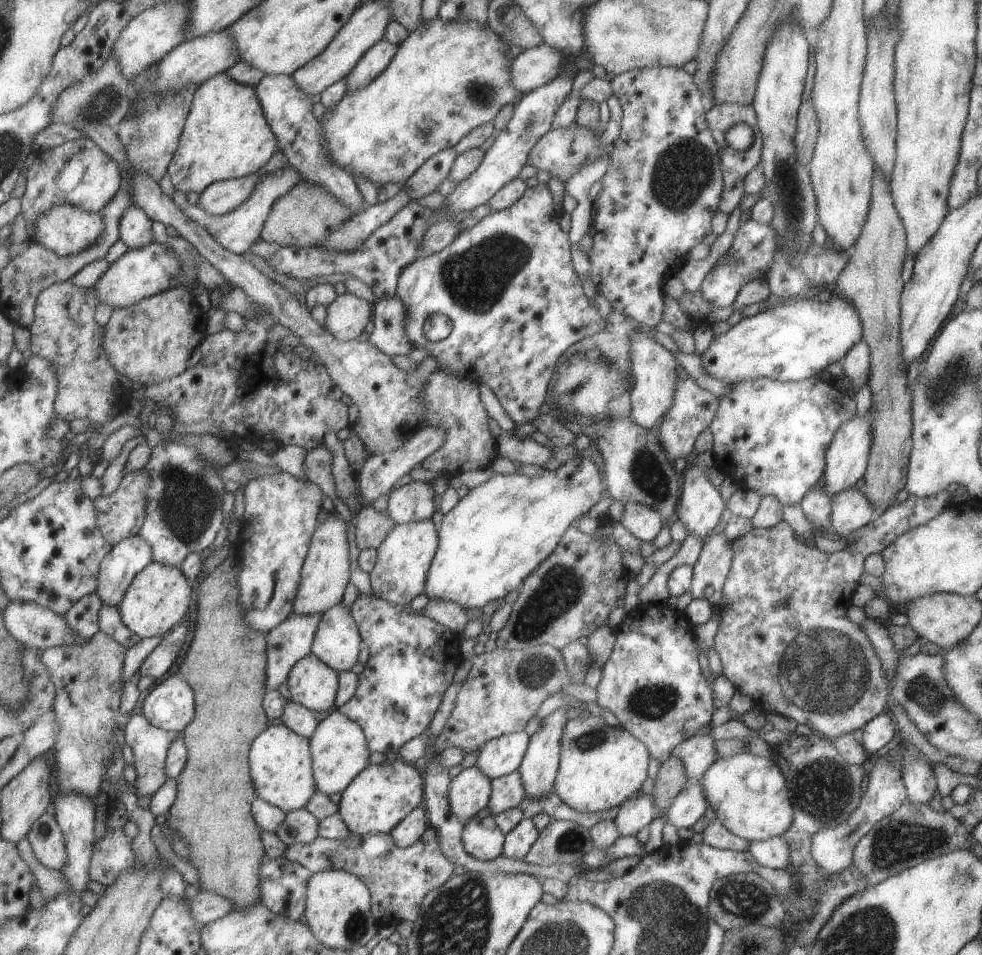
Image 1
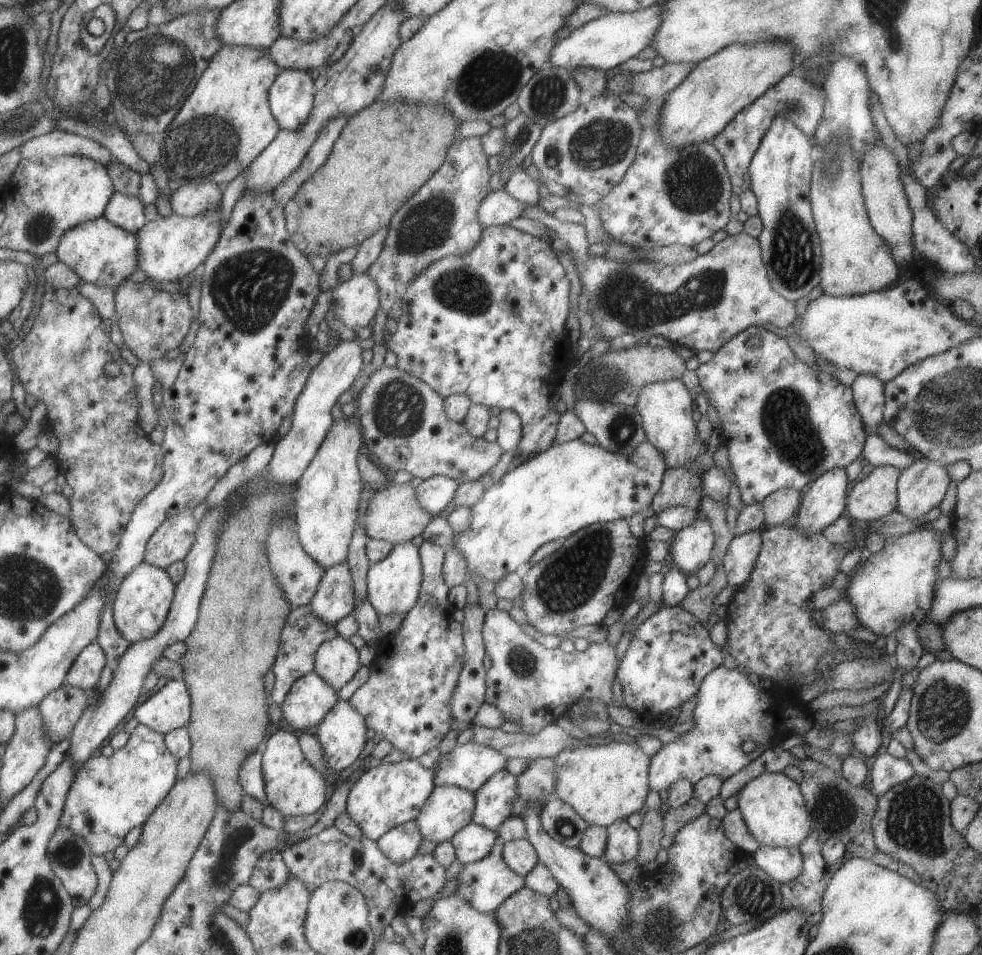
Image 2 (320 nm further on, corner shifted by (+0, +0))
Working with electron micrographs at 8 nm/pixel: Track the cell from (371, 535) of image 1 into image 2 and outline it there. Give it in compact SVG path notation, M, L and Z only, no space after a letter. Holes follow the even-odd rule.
M392 483L380 491L377 491L368 500L366 508L366 519L364 529L366 536L375 539L390 542L392 545L404 543L415 538L423 532L427 522L432 517L426 513L426 510L418 503L415 496L415 491L410 483Z

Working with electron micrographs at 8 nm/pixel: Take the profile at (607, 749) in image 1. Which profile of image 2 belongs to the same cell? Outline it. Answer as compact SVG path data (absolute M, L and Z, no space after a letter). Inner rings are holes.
M609 741L605 744L585 745L574 743L552 757L556 770L554 796L569 804L589 825L609 826L616 820L625 819L633 812L645 809L645 795L650 790L648 764L650 757L645 755L637 743L626 744Z

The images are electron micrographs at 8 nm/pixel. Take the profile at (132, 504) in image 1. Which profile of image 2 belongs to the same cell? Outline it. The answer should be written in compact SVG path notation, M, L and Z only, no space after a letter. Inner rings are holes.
M77 287L70 289L49 289L44 291L40 306L39 314L35 318L32 329L12 351L9 351L9 356L13 360L15 371L17 372L19 381L25 388L25 392L34 395L45 404L47 408L45 422L48 428L60 440L60 448L55 458L57 458L62 474L65 475L70 488L73 490L73 494L69 498L69 502L71 503L69 519L71 519L71 525L74 526L75 534L81 540L84 540L85 544L88 544L89 548L92 548L97 554L109 558L120 547L123 533L131 522L136 506L145 496L157 488L157 483L163 478L165 453L161 445L153 443L153 440L149 439L147 432L139 426L139 408L141 408L141 402L139 402L139 394L137 394L137 383L135 382L135 378L133 378L133 366L123 358L123 350L111 340L109 332L103 330L104 318L101 316L100 310L93 304L93 301L89 300L82 292L79 292ZM109 361L115 361L119 364L120 374L115 378L107 378L107 374L103 372L103 366Z

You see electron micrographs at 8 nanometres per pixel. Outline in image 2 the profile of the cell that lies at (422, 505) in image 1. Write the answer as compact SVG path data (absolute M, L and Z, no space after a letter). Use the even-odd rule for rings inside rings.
M433 475L423 479L414 491L418 503L426 510L426 513L435 516L449 504L457 487L456 480L445 475Z

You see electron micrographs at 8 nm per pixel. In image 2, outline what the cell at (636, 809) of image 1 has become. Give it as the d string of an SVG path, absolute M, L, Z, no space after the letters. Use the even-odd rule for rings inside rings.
M626 819L616 820L606 826L607 840L603 860L609 864L629 862L637 854L638 832L627 824Z

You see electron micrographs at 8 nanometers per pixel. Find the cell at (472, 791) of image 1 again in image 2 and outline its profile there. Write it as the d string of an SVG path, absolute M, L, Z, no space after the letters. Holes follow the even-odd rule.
M453 785L434 786L414 821L422 838L437 845L470 823L474 806L473 793Z

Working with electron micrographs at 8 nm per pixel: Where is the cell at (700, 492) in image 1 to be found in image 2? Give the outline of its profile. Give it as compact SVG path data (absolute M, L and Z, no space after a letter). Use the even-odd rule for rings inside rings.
M700 514L689 526L673 535L667 563L684 572L686 576L693 575L710 561L713 545L713 529L709 521Z

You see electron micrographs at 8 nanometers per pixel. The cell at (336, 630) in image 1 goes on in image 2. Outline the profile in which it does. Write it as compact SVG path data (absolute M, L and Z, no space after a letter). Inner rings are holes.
M339 635L317 647L313 671L336 692L353 678L359 667L358 650Z

